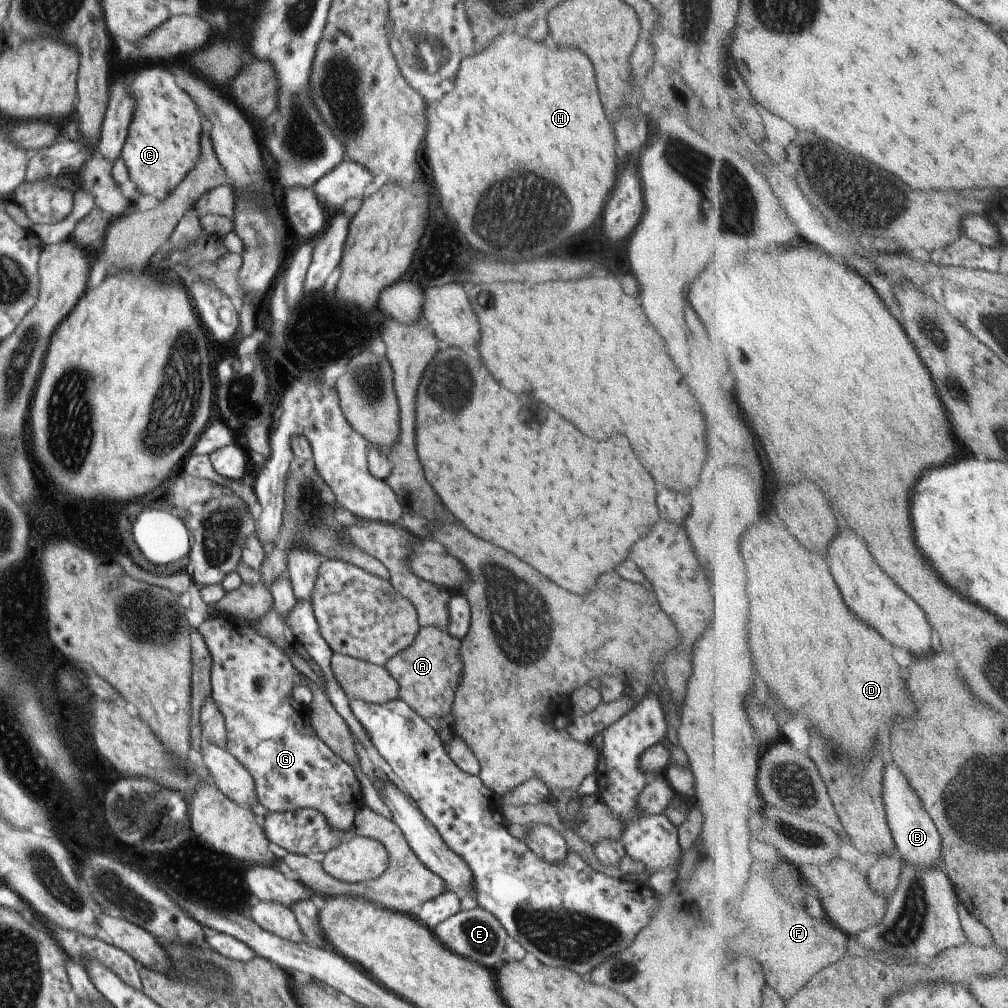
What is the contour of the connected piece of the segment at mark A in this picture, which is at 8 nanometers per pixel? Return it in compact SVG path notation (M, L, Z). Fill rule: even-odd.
M421 627L414 642L384 664L384 668L400 686L398 698L404 700L418 716L422 716L436 735L438 730L451 733L454 730L452 704L464 672L460 647L461 639L453 637L449 632L442 632L440 628Z

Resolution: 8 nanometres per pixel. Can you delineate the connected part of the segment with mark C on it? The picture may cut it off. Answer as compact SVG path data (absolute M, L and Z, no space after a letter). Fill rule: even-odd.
M149 63L137 67L128 90L136 106L122 148L122 160L138 192L164 200L198 162L205 118L195 100L160 65Z

